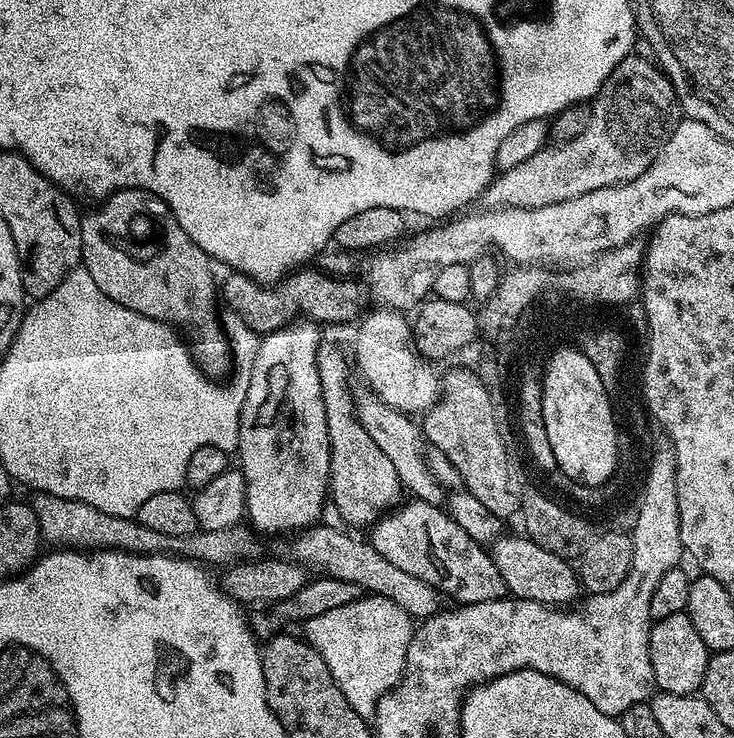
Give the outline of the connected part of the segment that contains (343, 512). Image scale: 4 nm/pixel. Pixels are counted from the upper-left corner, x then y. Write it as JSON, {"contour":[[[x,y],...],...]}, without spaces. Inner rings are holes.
{"contour":[[[324,342],[320,345],[316,361],[323,405],[326,406],[331,454],[328,463],[330,503],[336,507],[345,525],[357,524],[358,527],[367,529],[401,503],[402,485],[390,458],[375,445],[374,438],[366,433],[356,419],[350,383],[348,384],[348,364],[343,354],[336,347]]]}

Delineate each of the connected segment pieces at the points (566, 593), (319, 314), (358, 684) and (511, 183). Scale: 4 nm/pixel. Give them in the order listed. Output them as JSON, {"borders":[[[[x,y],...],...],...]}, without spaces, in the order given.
{"borders":[[[[523,534],[496,536],[490,544],[490,555],[494,566],[498,566],[498,574],[502,574],[509,593],[515,599],[568,606],[571,605],[568,603],[582,592],[577,569],[569,561],[558,558],[558,554],[550,554],[550,550],[542,550],[542,546],[538,546]]],[[[314,266],[303,267],[300,271],[282,280],[275,286],[260,284],[241,272],[229,271],[225,280],[218,284],[218,292],[228,303],[228,308],[252,332],[267,334],[276,332],[285,324],[295,321],[298,313],[323,324],[322,322],[346,322],[352,319],[360,308],[360,300],[364,298],[361,285],[346,278],[334,277]]],[[[364,594],[359,600],[350,601],[336,610],[326,610],[318,618],[310,618],[302,625],[303,635],[309,644],[316,649],[326,662],[334,682],[338,682],[338,690],[346,694],[346,702],[354,706],[354,710],[364,720],[371,721],[376,714],[376,703],[384,693],[395,687],[404,675],[404,663],[408,653],[408,644],[412,640],[414,620],[401,607],[385,606],[381,596]]],[[[629,54],[608,75],[606,82],[591,101],[592,113],[588,116],[588,125],[573,140],[568,140],[565,144],[553,143],[546,146],[538,150],[538,154],[526,158],[526,162],[518,162],[518,166],[503,169],[493,179],[482,197],[485,209],[501,206],[537,208],[554,202],[564,202],[570,198],[578,198],[578,194],[590,194],[590,190],[602,190],[615,184],[630,182],[656,161],[660,148],[680,125],[682,102],[677,98],[674,86],[669,82],[664,69],[653,63],[649,57],[648,61],[646,57],[636,55]]]]}

